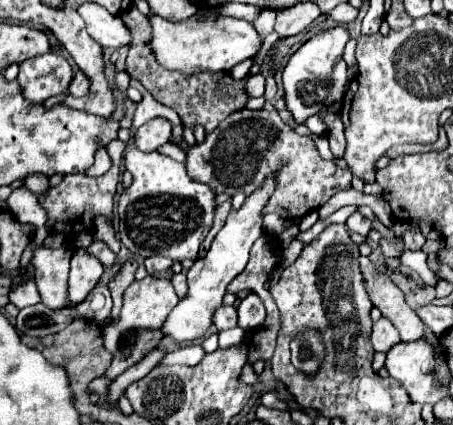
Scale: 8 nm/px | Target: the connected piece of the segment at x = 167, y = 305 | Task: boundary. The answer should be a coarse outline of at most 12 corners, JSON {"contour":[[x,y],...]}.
{"contour":[[147,276],[123,294],[105,324],[112,355],[135,328],[161,328],[179,296],[169,278]]}

